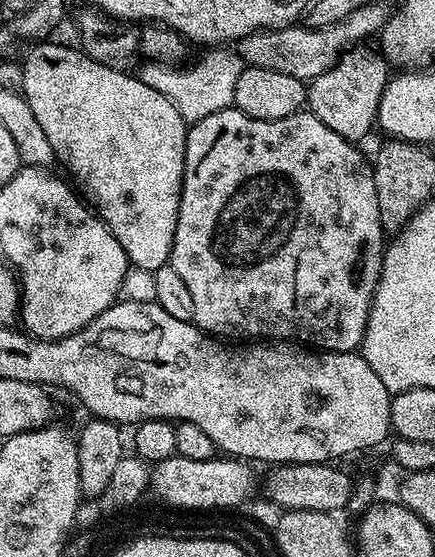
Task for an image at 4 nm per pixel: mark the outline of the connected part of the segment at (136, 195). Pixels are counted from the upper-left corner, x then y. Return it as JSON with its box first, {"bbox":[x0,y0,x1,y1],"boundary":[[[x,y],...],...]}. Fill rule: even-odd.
{"bbox":[20,42,188,274],"boundary":[[[38,42],[26,56],[26,61],[22,64],[22,85],[20,91],[25,96],[28,106],[32,106],[32,114],[36,114],[36,119],[40,121],[40,126],[44,129],[44,135],[48,137],[48,143],[52,146],[57,163],[63,164],[68,171],[74,175],[73,183],[80,189],[81,195],[96,209],[99,218],[106,223],[108,230],[124,246],[124,254],[131,265],[143,268],[146,274],[152,274],[160,266],[169,264],[172,242],[176,234],[176,218],[180,210],[180,194],[182,193],[182,179],[184,178],[184,154],[186,153],[186,134],[188,122],[180,118],[180,110],[164,98],[164,94],[152,90],[152,86],[144,86],[144,82],[137,75],[130,72],[112,70],[108,66],[100,66],[92,57],[77,47],[69,48],[66,44],[46,44],[50,42]]]}

